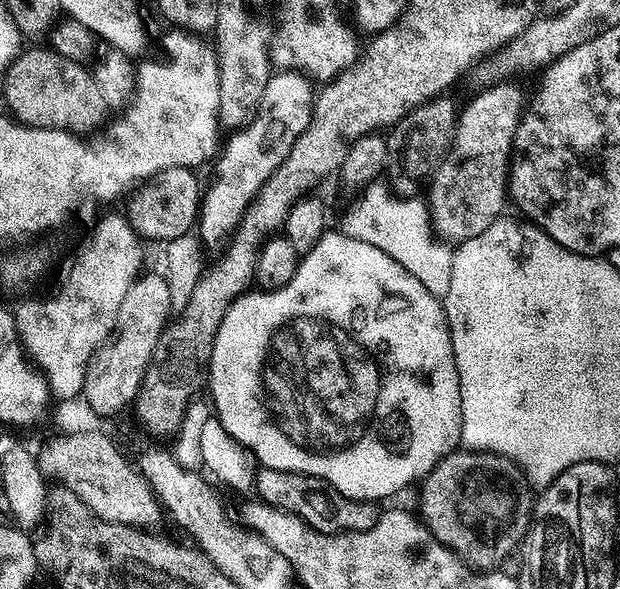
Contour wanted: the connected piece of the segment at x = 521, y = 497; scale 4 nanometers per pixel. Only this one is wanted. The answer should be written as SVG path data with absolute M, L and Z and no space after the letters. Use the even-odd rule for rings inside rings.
M472 450L460 451L450 451L442 456L420 481L421 514L419 513L419 516L436 543L448 548L462 564L477 570L482 567L481 552L485 556L500 554L501 547L505 544L501 532L513 536L521 527L522 531L530 523L531 496L529 500L528 487L508 488L507 485L501 484L501 475L511 468L510 461L492 454L482 454Z

